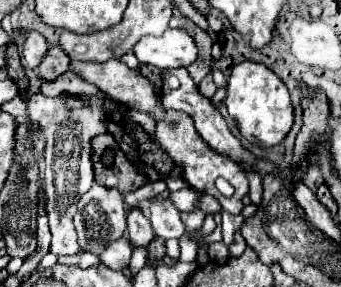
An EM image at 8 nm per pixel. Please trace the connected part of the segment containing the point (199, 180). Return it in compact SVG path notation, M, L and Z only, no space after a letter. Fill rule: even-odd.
M167 110L167 118L157 124L155 134L157 134L159 144L161 144L161 146L167 150L167 154L175 160L175 164L181 164L181 166L183 166L183 178L187 180L187 184L189 184L193 190L197 190L197 192L201 192L201 194L211 194L211 196L215 196L215 198L221 202L223 210L227 210L229 214L235 214L235 216L241 214L241 210L245 208L243 202L241 202L241 198L249 192L249 182L247 182L245 174L241 172L241 168L239 168L229 156L223 156L223 154L215 152L215 150L199 136L199 132L197 132L195 126L193 126L193 120L191 120L185 112ZM219 176L223 176L223 178L235 188L235 194L233 194L231 198L223 196L223 194L215 188L215 178L219 178Z

